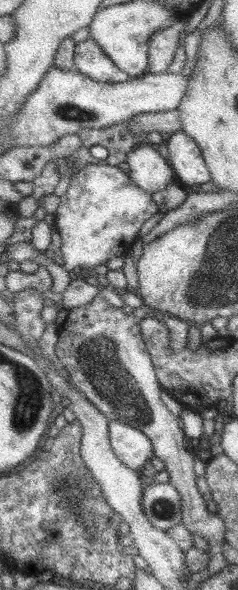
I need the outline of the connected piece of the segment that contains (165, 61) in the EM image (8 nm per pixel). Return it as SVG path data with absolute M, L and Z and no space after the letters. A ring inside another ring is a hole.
M177 19L168 28L155 32L148 38L146 72L159 74L166 70L178 46L183 24Z

